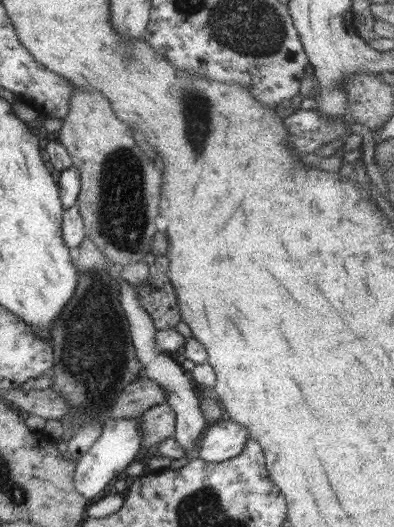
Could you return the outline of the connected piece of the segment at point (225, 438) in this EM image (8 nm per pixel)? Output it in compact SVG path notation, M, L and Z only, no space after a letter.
M227 418L211 423L200 438L197 457L210 463L226 461L243 450L248 437L248 430Z

